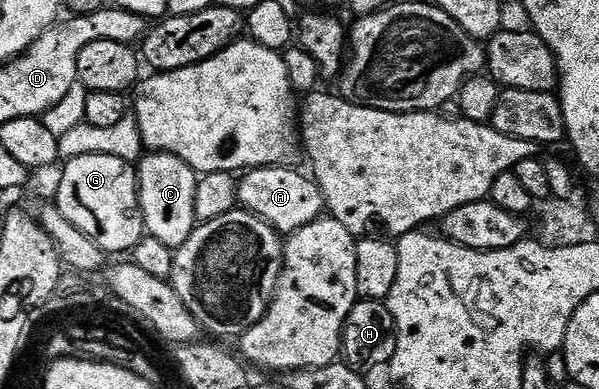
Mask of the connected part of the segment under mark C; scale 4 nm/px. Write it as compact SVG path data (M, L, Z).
M151 151L139 160L137 174L139 212L143 215L146 234L172 249L185 245L197 226L194 207L198 187L197 172L185 161L181 161L181 157L171 155L168 151Z

